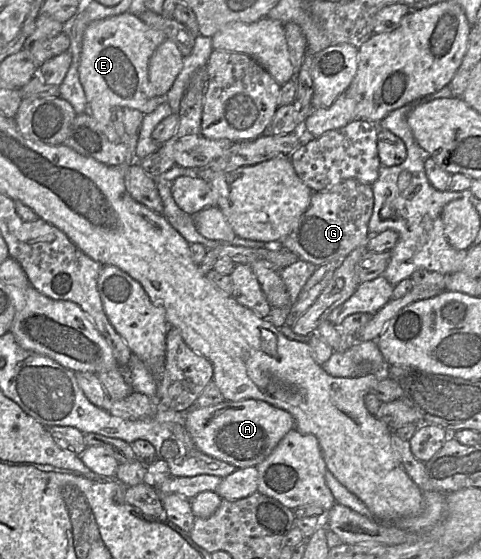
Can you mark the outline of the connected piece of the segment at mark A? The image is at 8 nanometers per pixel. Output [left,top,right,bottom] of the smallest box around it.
[185,399,295,468]

